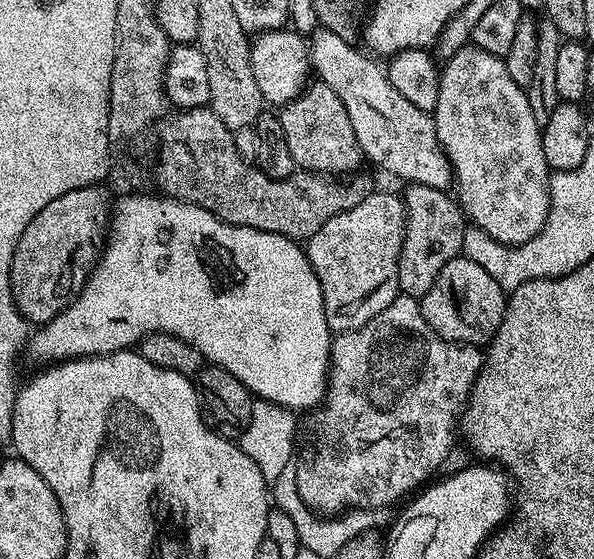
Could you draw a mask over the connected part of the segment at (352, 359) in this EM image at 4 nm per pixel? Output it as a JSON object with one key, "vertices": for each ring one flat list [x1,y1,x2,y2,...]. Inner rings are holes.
{"vertices":[[399,293,395,301,391,301,383,313,371,317,367,325,334,334,333,348,329,351,325,397,308,416,309,424,306,427,304,424,295,455,299,497,319,516,338,516,350,508,372,511,389,507,396,499,412,496,434,478,433,470,452,453,453,435,455,439,459,431,459,412,464,408,482,366,483,351,480,346,461,345,456,350,451,349,450,344,437,336,431,325,427,325,420,302,410,295],[441,367,445,367,447,374,454,374,457,395,425,393,425,411,429,403,429,411,433,411,431,415,397,415,397,407,405,401,407,391,416,392,421,378,428,371,433,375,439,374]]}

